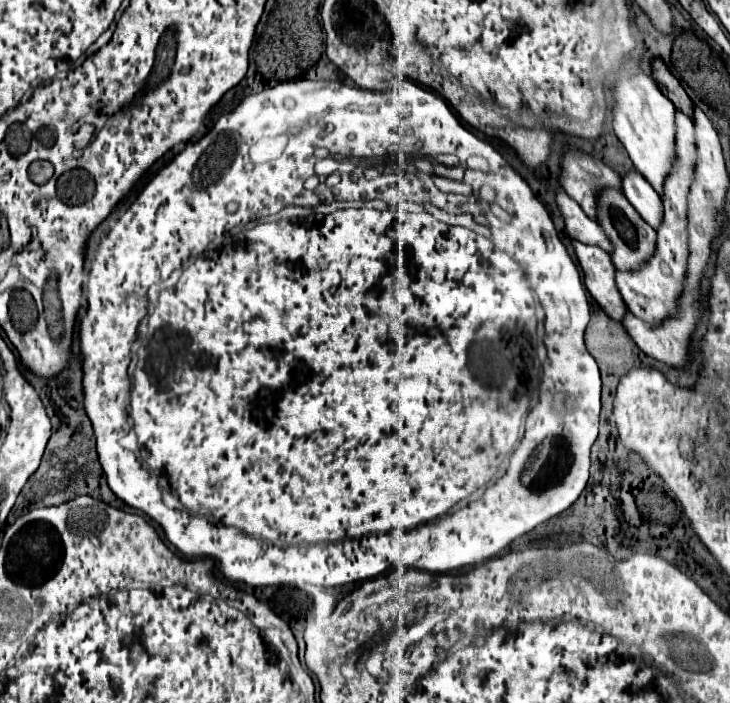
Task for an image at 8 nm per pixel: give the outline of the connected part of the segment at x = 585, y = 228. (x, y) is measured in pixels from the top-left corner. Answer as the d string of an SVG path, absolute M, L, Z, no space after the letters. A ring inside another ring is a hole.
M556 189L556 205L558 205L560 215L564 219L566 233L572 239L576 239L580 243L586 243L586 245L596 245L596 247L600 247L600 249L604 249L604 251L610 253L610 241L602 233L600 225L594 219L590 219L582 211L582 207L574 199L570 199L566 195L564 189Z

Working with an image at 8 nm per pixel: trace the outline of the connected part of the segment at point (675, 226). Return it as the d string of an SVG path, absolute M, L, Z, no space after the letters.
M676 109L676 139L674 139L674 163L668 175L664 177L664 193L662 193L662 223L656 229L656 247L654 253L638 267L630 271L616 269L616 287L624 299L624 303L642 317L644 321L660 321L674 313L676 301L682 289L684 273L686 273L686 195L688 185L692 181L692 167L694 167L694 131L692 119Z

